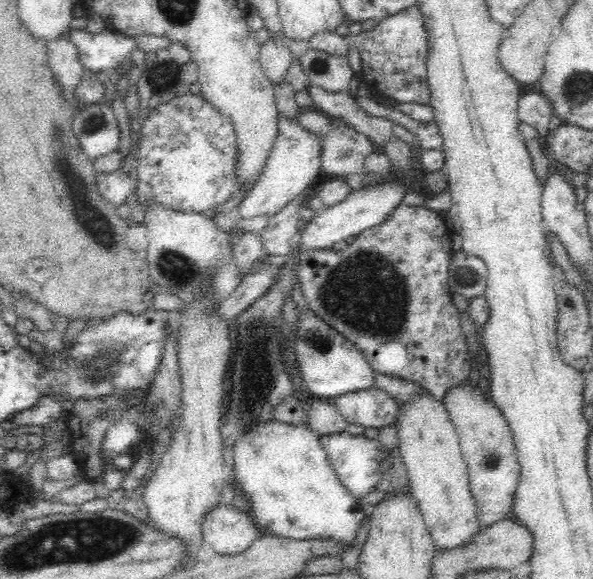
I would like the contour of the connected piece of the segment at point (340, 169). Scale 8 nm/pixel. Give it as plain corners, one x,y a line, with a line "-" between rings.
317,111
299,112
294,120
301,124
307,131
320,135
321,151
320,151
320,167
321,170
330,177
349,177
351,173
361,173
366,175
365,171
365,157
369,153
377,149
374,143
364,134
357,130
350,128
343,123
335,126
332,118

